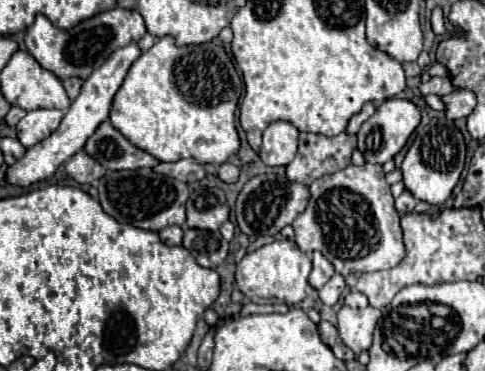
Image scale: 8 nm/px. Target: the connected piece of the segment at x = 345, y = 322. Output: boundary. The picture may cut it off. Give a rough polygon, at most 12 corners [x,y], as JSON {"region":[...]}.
{"region":[[374,307],[338,311],[344,345],[356,355],[372,345],[380,311]]}

